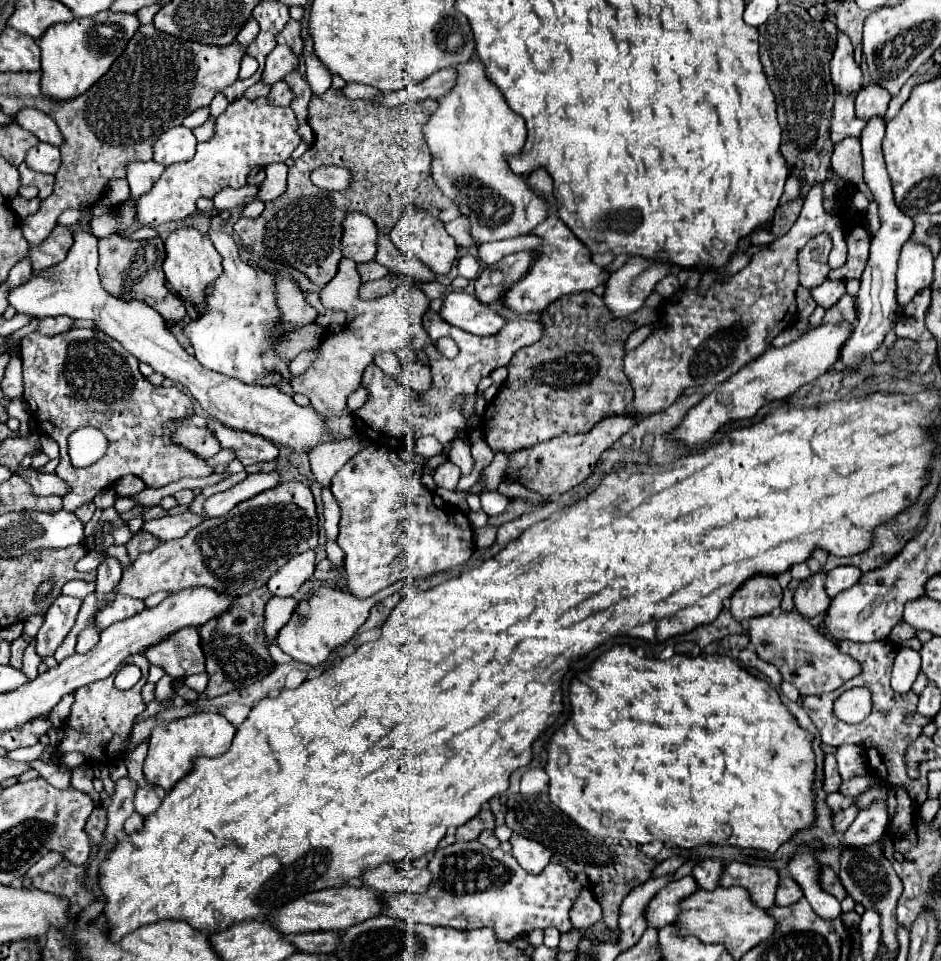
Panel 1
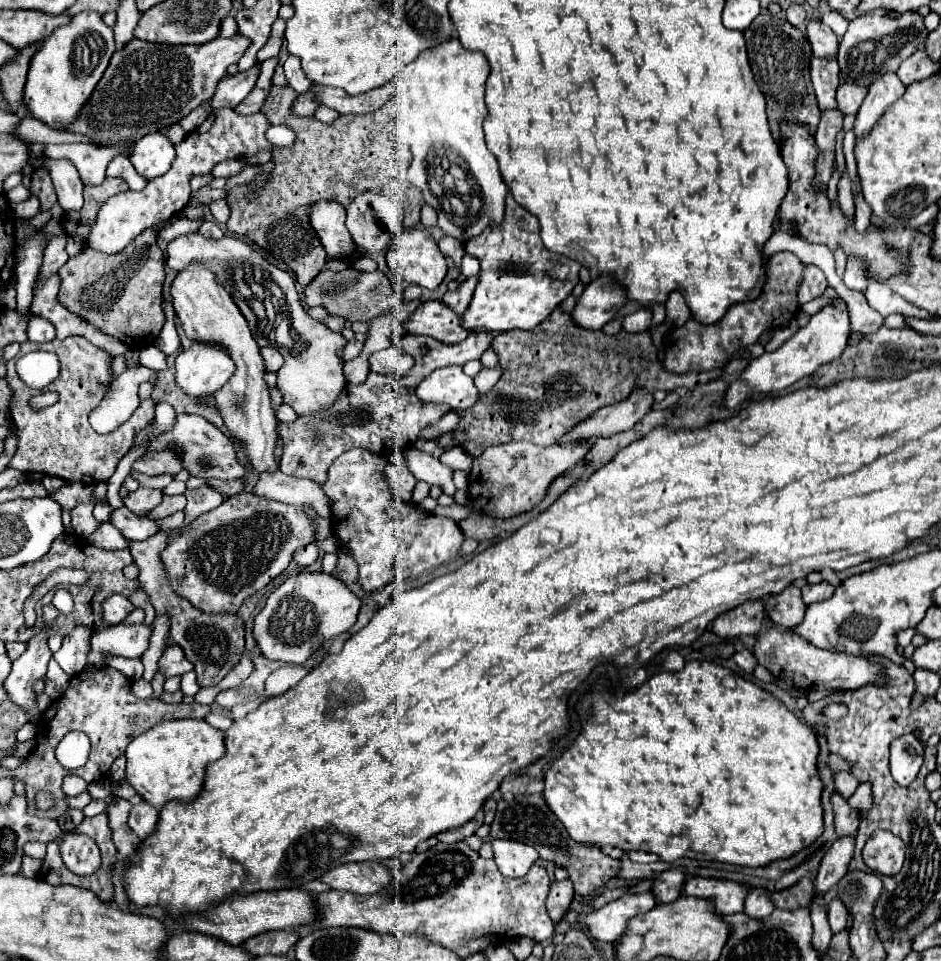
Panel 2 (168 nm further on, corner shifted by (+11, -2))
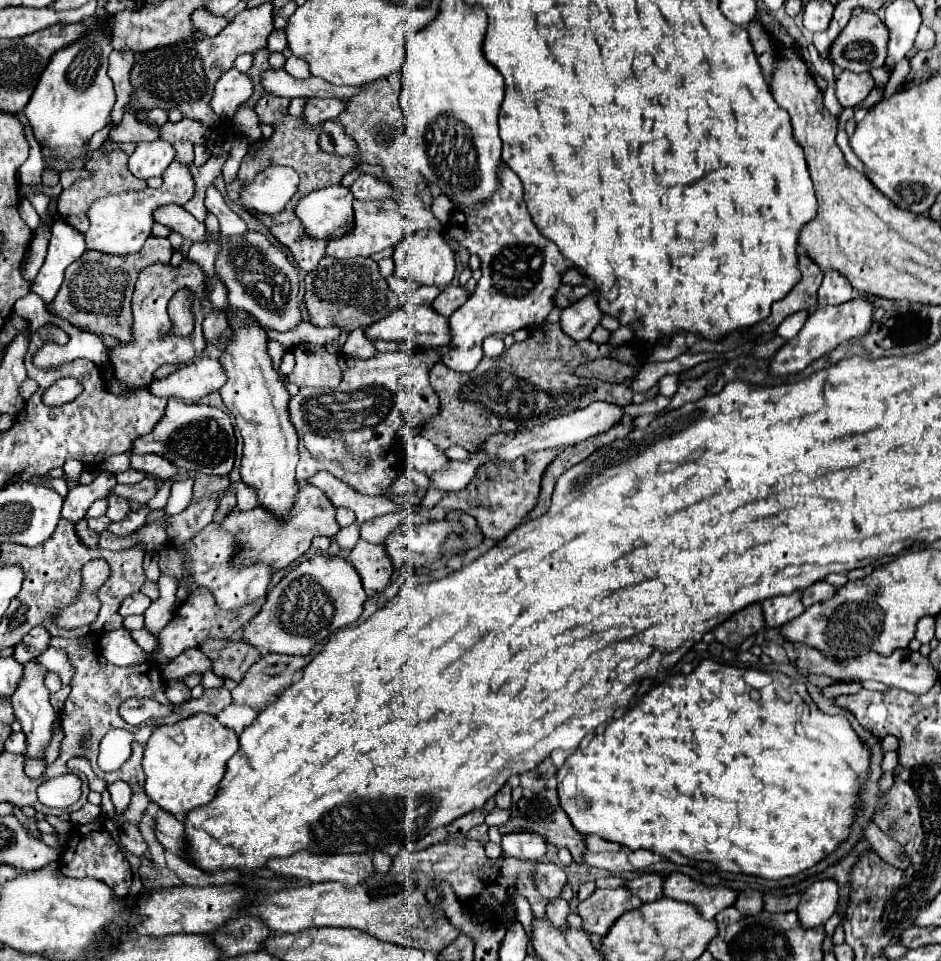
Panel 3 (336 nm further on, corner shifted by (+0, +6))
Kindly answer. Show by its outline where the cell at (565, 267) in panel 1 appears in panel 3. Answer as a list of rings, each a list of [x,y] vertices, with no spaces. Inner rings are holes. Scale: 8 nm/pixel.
[[[502,168],[498,172],[500,188],[496,190],[494,198],[486,202],[486,206],[478,206],[478,210],[466,210],[466,208],[454,208],[452,218],[448,222],[448,232],[452,238],[460,240],[472,254],[478,254],[482,258],[482,278],[476,284],[474,294],[468,298],[460,310],[456,310],[450,316],[450,328],[452,328],[452,346],[454,350],[442,356],[442,362],[454,370],[454,372],[472,372],[480,360],[482,360],[482,340],[492,334],[512,334],[514,330],[528,328],[528,326],[540,326],[546,316],[554,308],[554,296],[558,288],[562,286],[562,274],[568,268],[574,268],[572,262],[568,262],[558,246],[542,236],[532,222],[526,204],[522,200],[522,182],[520,178],[510,170]]]

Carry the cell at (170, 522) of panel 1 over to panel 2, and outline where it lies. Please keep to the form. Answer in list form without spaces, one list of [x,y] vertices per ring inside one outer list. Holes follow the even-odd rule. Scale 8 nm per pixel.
[[[125,506],[111,512],[109,522],[127,538],[127,540],[147,540],[157,532],[157,524],[151,518],[141,518],[129,512]]]

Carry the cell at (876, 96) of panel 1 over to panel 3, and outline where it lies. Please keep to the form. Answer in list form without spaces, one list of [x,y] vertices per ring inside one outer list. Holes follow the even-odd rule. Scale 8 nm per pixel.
[[[844,70],[836,82],[836,96],[842,102],[842,106],[852,108],[852,106],[860,104],[872,92],[872,88],[874,88],[874,80],[868,72],[854,74],[854,72]]]

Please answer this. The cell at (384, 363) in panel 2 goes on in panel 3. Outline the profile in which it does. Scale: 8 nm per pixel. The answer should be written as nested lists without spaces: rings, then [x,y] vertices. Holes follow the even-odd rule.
[[[356,328],[356,330],[350,332],[346,344],[342,346],[342,352],[348,354],[348,356],[352,356],[352,358],[360,358],[360,360],[366,360],[366,358],[376,356],[374,344],[362,334],[360,328]]]

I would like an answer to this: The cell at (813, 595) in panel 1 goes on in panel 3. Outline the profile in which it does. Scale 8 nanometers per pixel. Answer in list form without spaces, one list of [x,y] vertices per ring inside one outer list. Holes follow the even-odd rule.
[[[800,590],[786,594],[786,596],[766,598],[762,602],[762,608],[764,608],[766,626],[782,626],[806,610],[802,604],[802,592]]]

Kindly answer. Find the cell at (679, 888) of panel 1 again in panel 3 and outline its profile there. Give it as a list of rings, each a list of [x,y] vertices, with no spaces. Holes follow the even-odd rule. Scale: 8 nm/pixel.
[[[626,888],[596,890],[590,898],[580,902],[578,914],[584,920],[584,928],[594,934],[608,934],[612,924],[626,912],[640,908],[644,902]]]

